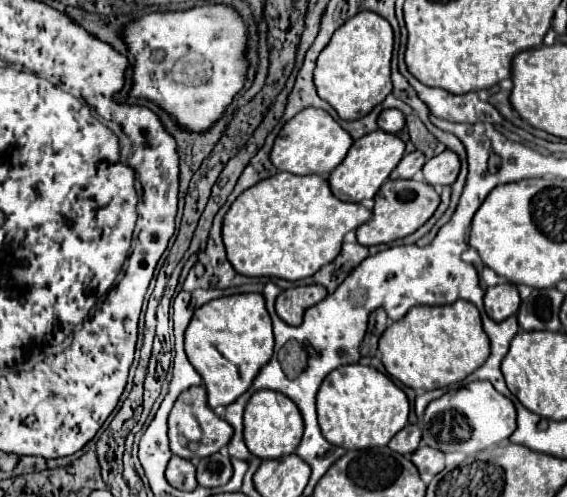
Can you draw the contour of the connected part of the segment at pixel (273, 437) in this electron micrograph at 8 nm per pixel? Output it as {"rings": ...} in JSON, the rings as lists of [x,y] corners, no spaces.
{"rings":[[[274,390],[254,392],[244,408],[244,442],[248,450],[260,460],[292,454],[302,438],[302,430],[304,426],[300,410],[284,394],[278,394]]]}

